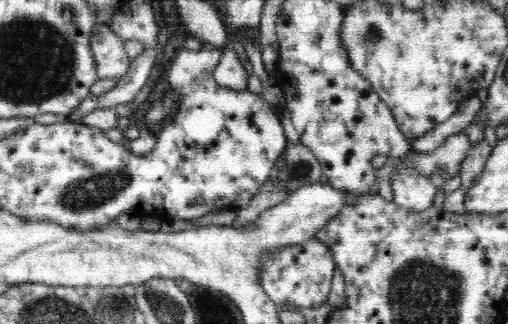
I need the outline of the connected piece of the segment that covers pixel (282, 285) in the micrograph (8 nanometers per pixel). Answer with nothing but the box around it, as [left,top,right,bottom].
[260,238,336,308]

